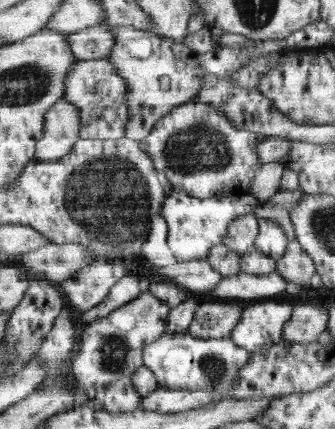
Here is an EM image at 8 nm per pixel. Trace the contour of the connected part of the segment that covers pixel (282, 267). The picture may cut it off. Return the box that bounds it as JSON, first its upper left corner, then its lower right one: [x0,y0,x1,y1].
[277,237,317,284]

